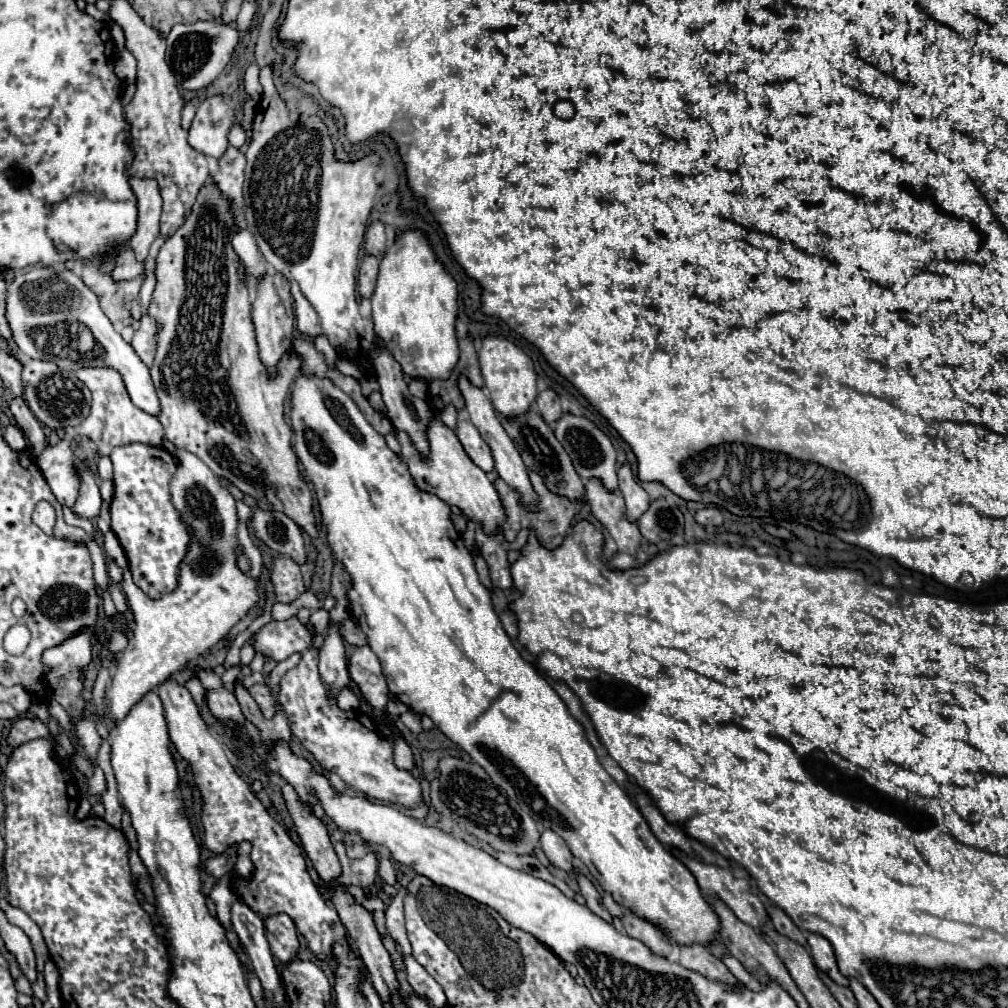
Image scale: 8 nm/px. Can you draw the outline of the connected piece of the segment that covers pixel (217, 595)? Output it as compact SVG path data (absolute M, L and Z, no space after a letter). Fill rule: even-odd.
M177 449L173 457L177 461L177 471L169 481L171 503L191 533L189 549L179 565L177 589L157 599L145 595L127 575L127 557L119 539L113 531L105 533L105 555L123 569L121 587L135 615L133 639L129 639L127 649L121 653L111 675L111 685L105 691L105 705L109 705L105 715L109 723L123 719L147 691L155 689L161 681L183 669L191 659L197 659L201 653L225 639L253 605L261 601L255 579L237 565L241 551L233 495L193 453Z

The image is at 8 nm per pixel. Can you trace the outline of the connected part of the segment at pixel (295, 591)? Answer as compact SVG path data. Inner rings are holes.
M277 557L275 559L275 569L273 569L271 581L275 585L277 601L281 601L281 603L289 603L305 591L299 565L291 557Z

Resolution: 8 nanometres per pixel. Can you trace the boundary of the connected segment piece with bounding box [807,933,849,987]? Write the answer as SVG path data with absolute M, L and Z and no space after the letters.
M811 933L807 941L809 941L811 957L813 957L817 969L823 971L823 973L827 973L837 985L849 987L849 979L843 977L841 971L839 971L839 967L837 967L837 961L835 961L835 955L833 955L833 947L831 947L831 943L829 943L825 937L815 935L815 933Z

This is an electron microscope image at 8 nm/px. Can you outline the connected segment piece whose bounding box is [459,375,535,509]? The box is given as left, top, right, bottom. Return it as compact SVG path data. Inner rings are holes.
M465 375L459 377L459 391L461 391L463 399L465 399L465 413L467 413L469 421L477 427L479 435L483 437L483 441L491 447L491 453L493 453L493 459L495 459L495 471L499 473L499 477L501 477L509 487L517 489L517 491L523 495L523 499L521 499L523 505L535 509L535 491L533 491L533 487L531 487L531 483L529 483L527 467L525 467L525 463L523 463L519 451L517 451L513 439L509 439L507 431L505 431L503 425L499 423L499 417L495 415L495 409L493 409L491 401L489 401L489 399L483 395L483 391L481 391L479 387L475 387Z

